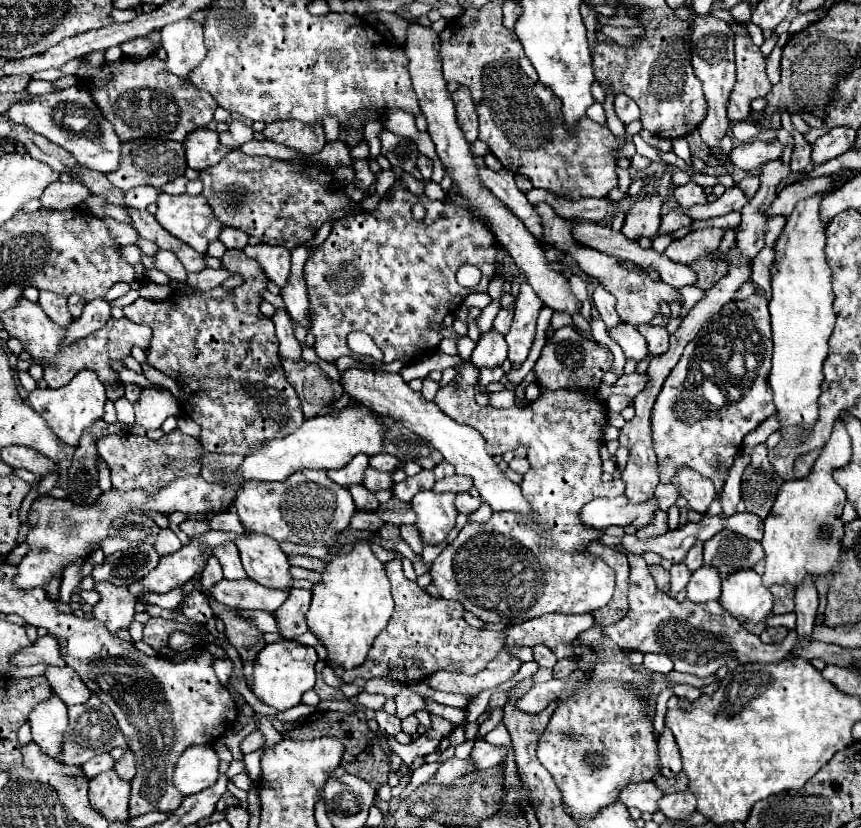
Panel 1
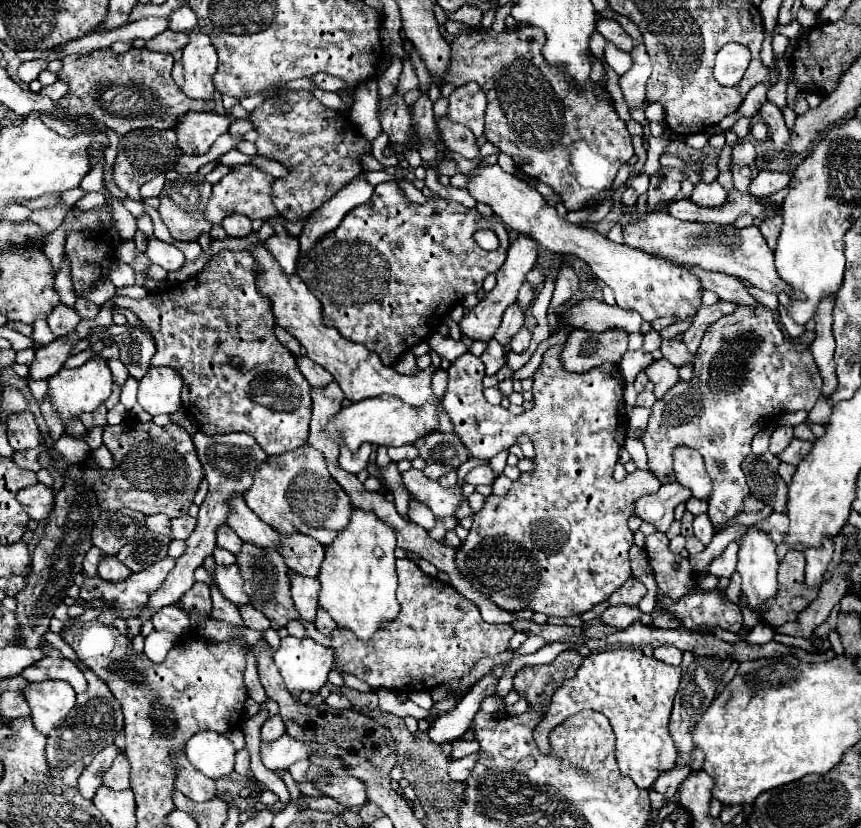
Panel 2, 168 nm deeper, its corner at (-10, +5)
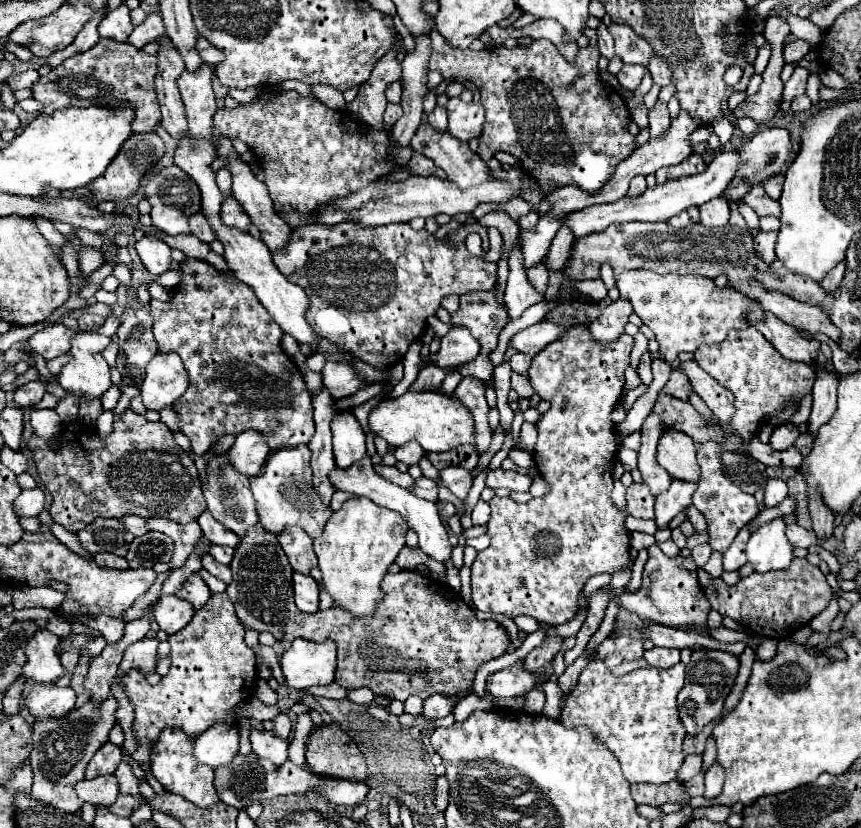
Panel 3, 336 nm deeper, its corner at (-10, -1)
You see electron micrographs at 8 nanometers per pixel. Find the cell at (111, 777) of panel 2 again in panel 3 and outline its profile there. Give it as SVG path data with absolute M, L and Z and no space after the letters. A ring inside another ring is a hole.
M98 776L92 780L82 780L76 784L76 794L94 806L110 806L118 796L116 776Z

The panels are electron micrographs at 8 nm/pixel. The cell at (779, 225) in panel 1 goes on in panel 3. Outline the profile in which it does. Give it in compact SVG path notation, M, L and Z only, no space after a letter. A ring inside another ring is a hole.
M758 232L754 236L754 252L756 252L756 256L762 258L766 264L772 264L776 260L774 244L776 244L776 232Z

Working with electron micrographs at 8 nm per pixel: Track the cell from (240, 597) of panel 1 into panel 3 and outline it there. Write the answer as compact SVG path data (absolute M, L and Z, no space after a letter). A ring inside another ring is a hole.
M206 552L206 556L202 556L202 566L204 566L212 576L216 576L216 578L224 580L226 584L230 584L230 580L232 580L230 568L224 566L224 564L220 564L220 562L216 562L208 552Z

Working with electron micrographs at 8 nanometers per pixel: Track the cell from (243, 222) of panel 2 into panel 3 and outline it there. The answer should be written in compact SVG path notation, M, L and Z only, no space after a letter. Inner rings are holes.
M228 196L222 202L222 214L220 216L222 216L224 224L228 224L228 226L236 226L240 230L248 230L248 226L250 226L250 216L246 216L244 208L232 196Z

